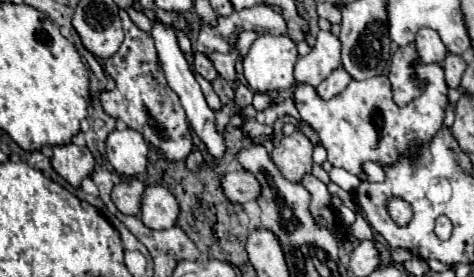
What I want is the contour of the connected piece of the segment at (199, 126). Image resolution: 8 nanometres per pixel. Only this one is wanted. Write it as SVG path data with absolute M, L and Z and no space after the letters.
M156 22L154 28L152 28L152 38L154 38L156 50L158 50L160 66L162 66L162 70L164 70L166 80L168 80L168 86L178 94L178 98L180 98L184 110L186 110L186 116L188 116L188 122L190 122L192 130L194 130L196 136L206 144L206 152L208 152L212 158L220 160L220 158L224 156L224 152L226 152L224 134L216 128L216 112L208 106L208 102L206 102L206 98L204 98L204 94L202 94L202 90L200 90L200 86L198 86L194 74L190 72L190 66L188 66L188 62L186 62L182 50L178 48L176 34L174 34L172 30L166 30L160 22Z

